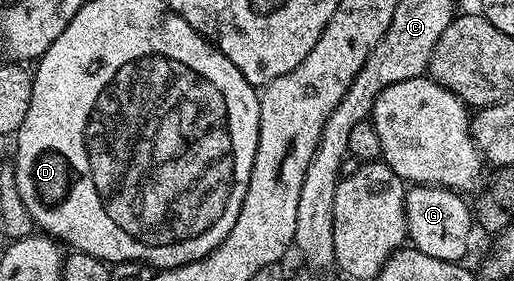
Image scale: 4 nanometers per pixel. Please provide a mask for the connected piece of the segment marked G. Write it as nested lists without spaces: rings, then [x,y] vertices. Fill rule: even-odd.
[[[412,185],[405,196],[405,216],[407,217],[407,233],[412,247],[425,256],[433,256],[446,262],[464,261],[467,245],[471,242],[471,226],[473,230],[473,210],[463,203],[462,193],[449,190],[445,186]]]

